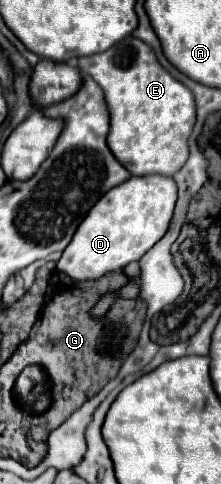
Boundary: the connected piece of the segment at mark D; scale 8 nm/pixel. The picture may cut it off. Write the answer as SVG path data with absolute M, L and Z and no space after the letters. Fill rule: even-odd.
M151 174L131 176L127 182L111 188L95 208L87 214L87 220L79 224L71 244L63 250L57 270L73 280L97 280L105 274L125 268L129 262L137 262L151 246L155 246L167 232L177 200L177 186L173 178Z

